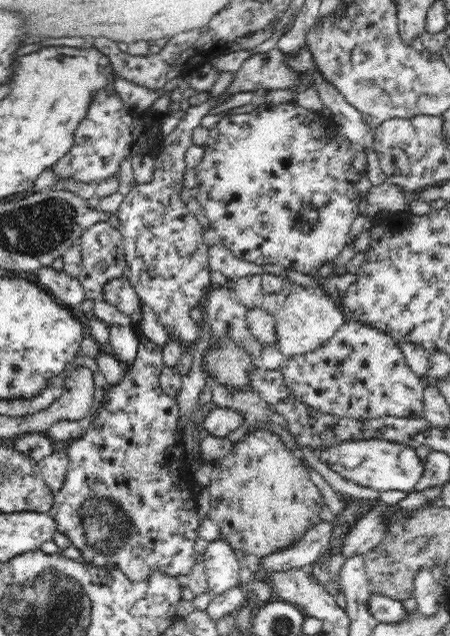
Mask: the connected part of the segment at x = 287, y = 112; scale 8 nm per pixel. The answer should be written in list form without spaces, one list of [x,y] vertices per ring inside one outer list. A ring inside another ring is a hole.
[[[294,102],[285,104],[264,103],[250,114],[226,115],[216,125],[210,127],[209,136],[201,146],[204,149],[204,158],[195,168],[196,186],[198,186],[197,201],[203,208],[209,226],[218,234],[219,242],[230,248],[232,252],[244,260],[251,260],[254,264],[281,264],[288,265],[288,268],[299,268],[307,270],[312,280],[323,287],[324,276],[329,276],[332,270],[332,262],[338,258],[338,254],[347,246],[350,241],[352,222],[358,214],[358,196],[356,195],[356,182],[362,180],[363,174],[354,169],[354,158],[357,150],[354,144],[350,143],[342,134],[339,134],[334,122],[324,118],[320,111],[313,112],[296,105]],[[322,134],[337,135],[338,142],[324,144],[328,136]]]

